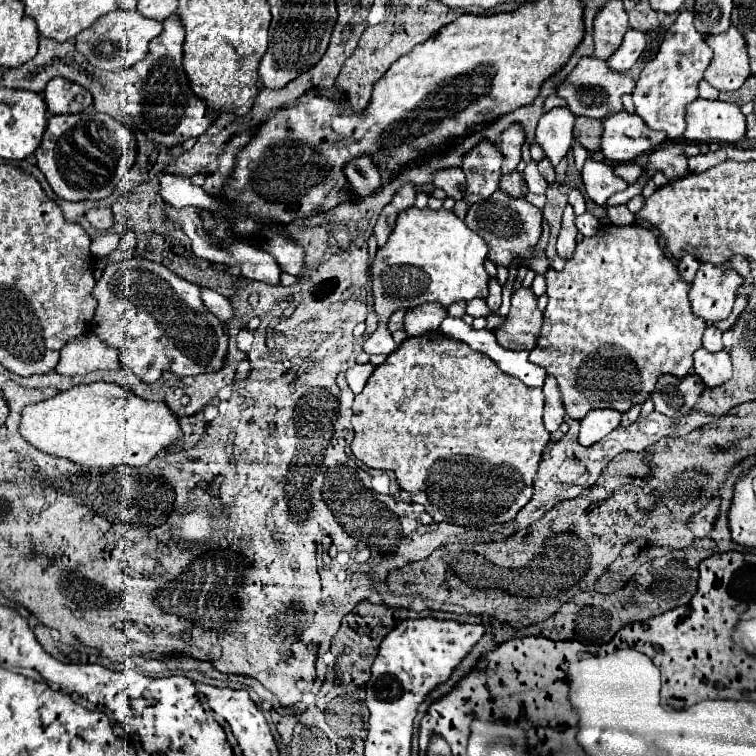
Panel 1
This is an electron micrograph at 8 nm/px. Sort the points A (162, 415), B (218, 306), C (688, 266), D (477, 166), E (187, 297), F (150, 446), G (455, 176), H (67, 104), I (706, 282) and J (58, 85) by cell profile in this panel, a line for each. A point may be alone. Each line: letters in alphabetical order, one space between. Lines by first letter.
A F
B
C
D
E
G
H J
I

